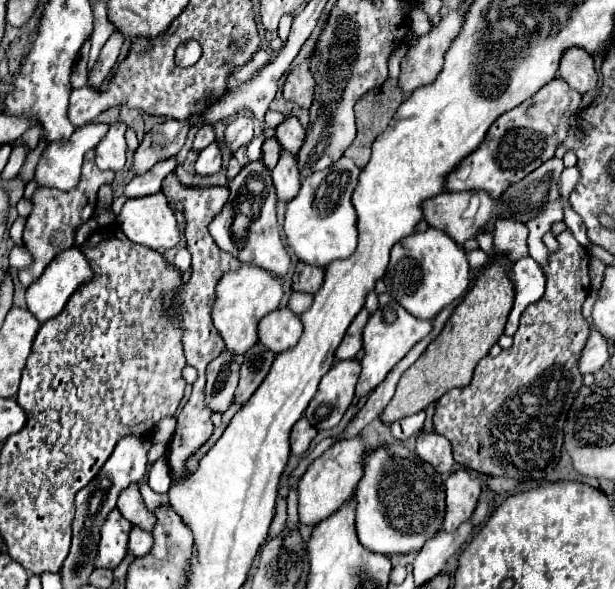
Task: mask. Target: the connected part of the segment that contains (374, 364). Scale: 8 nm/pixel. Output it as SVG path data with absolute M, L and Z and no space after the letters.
M380 294L380 306L374 314L370 314L368 324L364 326L362 332L366 356L360 362L362 372L356 384L356 396L362 398L370 390L374 390L386 378L386 374L412 350L412 346L418 344L422 338L426 338L430 332L432 332L432 320L420 320L410 312L406 312L396 300L390 300L390 294Z

